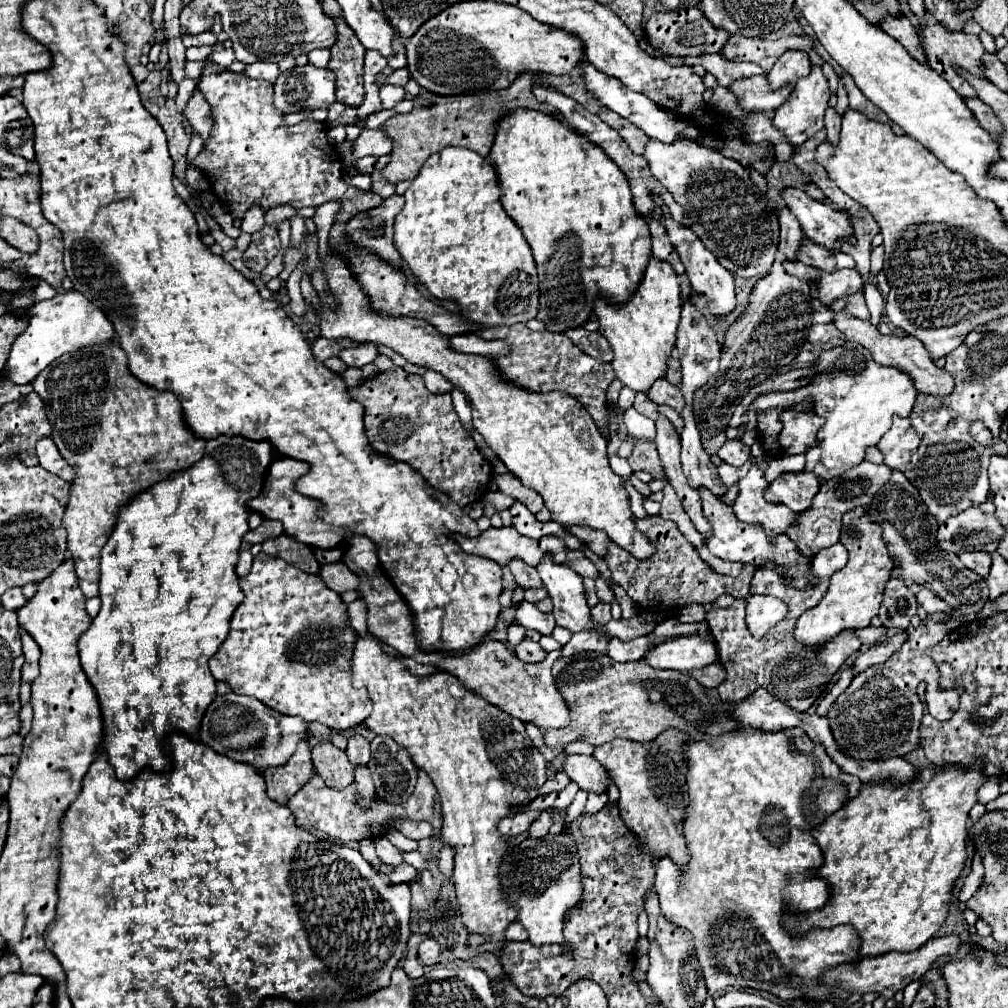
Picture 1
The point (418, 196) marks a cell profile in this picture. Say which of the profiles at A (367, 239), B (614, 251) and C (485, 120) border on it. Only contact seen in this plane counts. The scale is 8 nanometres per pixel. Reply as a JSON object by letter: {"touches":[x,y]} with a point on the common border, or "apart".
{"A":{"touches":[393,229]},"B":{"touches":[520,230]},"C":{"touches":[445,148]}}

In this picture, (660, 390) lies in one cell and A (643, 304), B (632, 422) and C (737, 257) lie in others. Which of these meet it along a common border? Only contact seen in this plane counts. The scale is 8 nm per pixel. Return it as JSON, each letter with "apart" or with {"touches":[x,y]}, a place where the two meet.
{"A":{"touches":[654,383]},"B":"apart","C":"apart"}

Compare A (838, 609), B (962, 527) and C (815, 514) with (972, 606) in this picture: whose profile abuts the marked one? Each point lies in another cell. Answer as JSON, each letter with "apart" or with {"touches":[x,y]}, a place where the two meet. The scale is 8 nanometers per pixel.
{"A":{"touches":[883,541]},"B":{"touches":[938,543]},"C":{"touches":[880,489]}}

